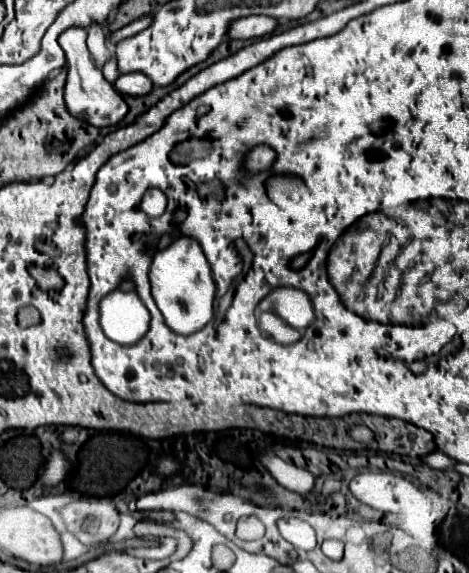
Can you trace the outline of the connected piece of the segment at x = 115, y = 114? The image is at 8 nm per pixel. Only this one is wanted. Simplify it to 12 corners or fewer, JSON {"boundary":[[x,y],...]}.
{"boundary":[[66,30],[66,110],[98,128],[128,106],[94,66],[86,30]]}

